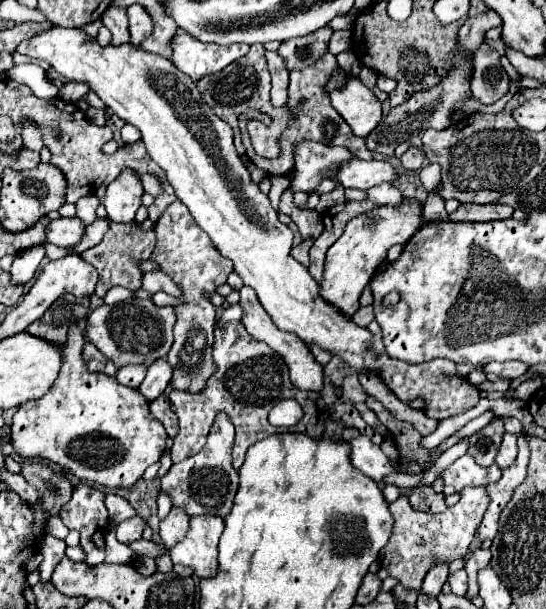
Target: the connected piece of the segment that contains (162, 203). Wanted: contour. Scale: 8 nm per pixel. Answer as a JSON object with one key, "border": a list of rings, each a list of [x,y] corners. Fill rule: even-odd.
{"border":[[[161,176],[161,180],[163,180],[163,194],[161,194],[159,198],[155,198],[155,202],[147,208],[151,222],[155,222],[157,216],[159,216],[159,212],[163,212],[163,210],[177,198],[177,196],[175,196],[175,190],[173,190],[171,186],[167,186],[167,180],[165,180],[163,176]]]}

